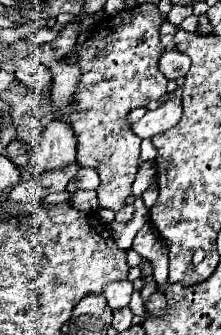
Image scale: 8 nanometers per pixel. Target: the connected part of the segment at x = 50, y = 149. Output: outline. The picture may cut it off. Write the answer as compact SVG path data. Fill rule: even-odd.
M51 121L43 133L43 145L37 155L29 159L25 167L21 167L21 181L39 177L45 171L63 169L75 163L75 145L77 139L67 123Z

